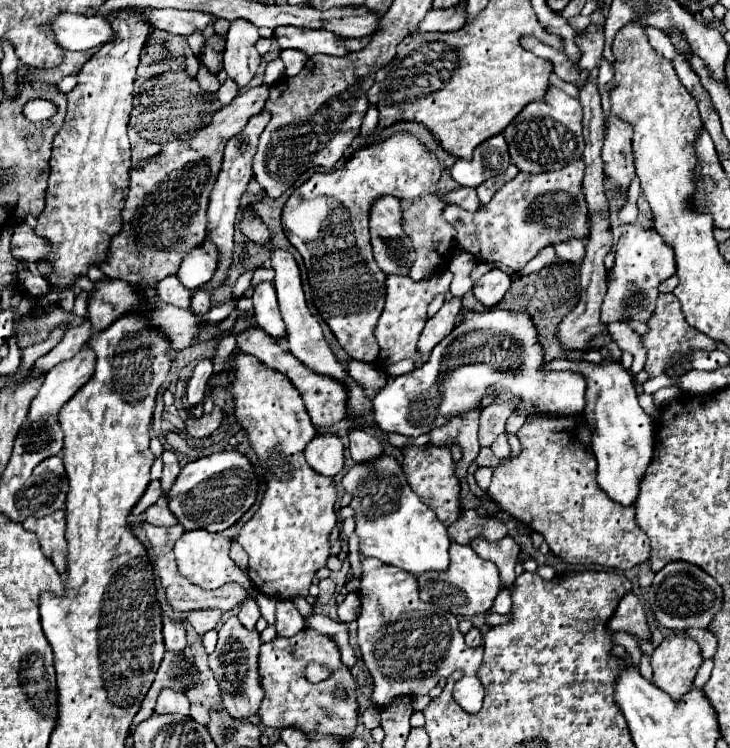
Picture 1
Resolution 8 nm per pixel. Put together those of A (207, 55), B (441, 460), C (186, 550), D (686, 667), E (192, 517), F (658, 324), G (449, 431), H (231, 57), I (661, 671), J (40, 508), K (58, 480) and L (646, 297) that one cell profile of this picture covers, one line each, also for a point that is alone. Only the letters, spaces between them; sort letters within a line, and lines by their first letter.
A
B
C
D I
E
F
G
H
J K
L

